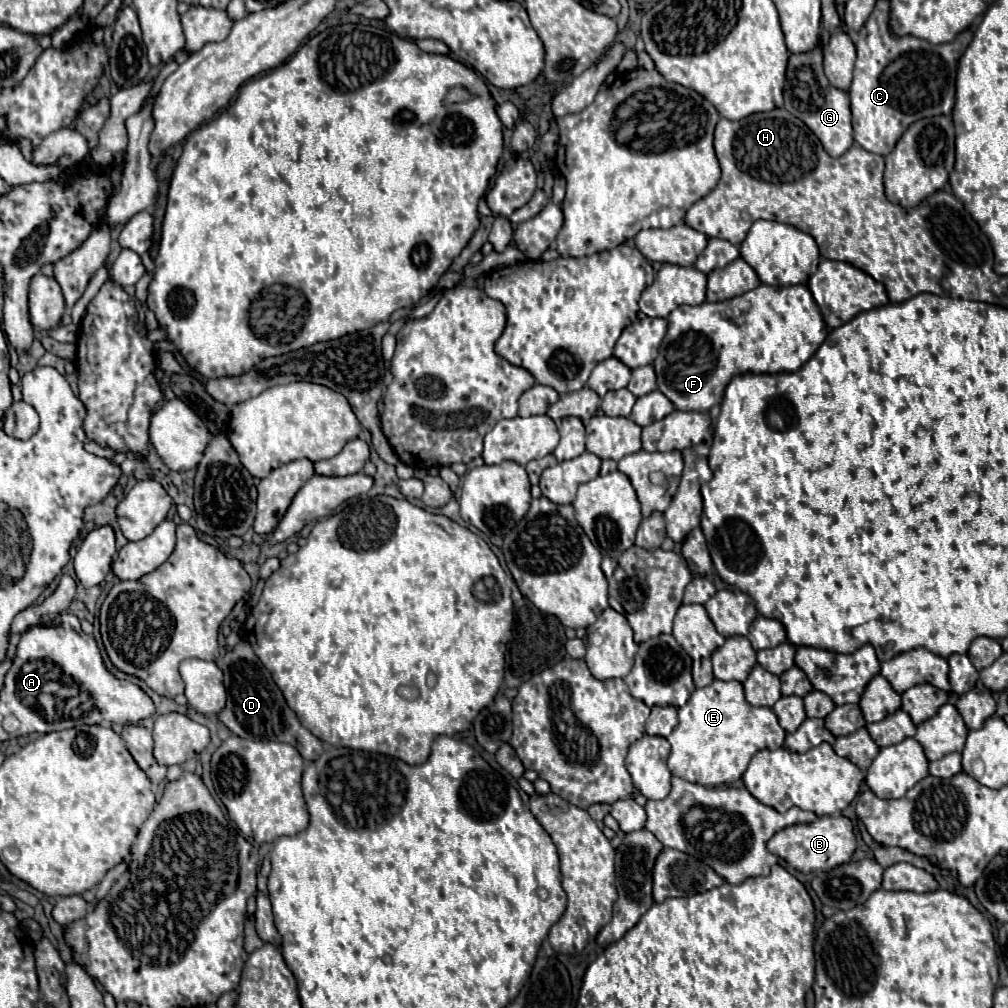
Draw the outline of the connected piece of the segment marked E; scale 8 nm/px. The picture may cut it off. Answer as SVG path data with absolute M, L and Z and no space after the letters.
M714 680L710 686L694 690L688 704L678 710L678 720L678 726L668 736L672 746L668 768L674 776L702 786L720 786L740 780L758 750L776 750L786 738L772 708L750 706L740 682Z

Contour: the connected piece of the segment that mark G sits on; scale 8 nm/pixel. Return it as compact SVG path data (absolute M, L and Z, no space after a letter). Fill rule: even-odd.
M820 44L802 54L790 54L786 68L786 84L784 84L784 108L800 118L822 142L824 150L838 158L852 144L852 124L850 124L850 100L844 90L830 86L822 68L822 48Z

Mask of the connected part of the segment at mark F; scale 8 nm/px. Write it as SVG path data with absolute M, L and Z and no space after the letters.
M760 284L724 302L676 308L668 316L668 332L652 366L658 374L658 390L678 410L702 412L722 402L730 378L738 374L798 370L812 358L826 336L826 322L808 286L774 288Z

